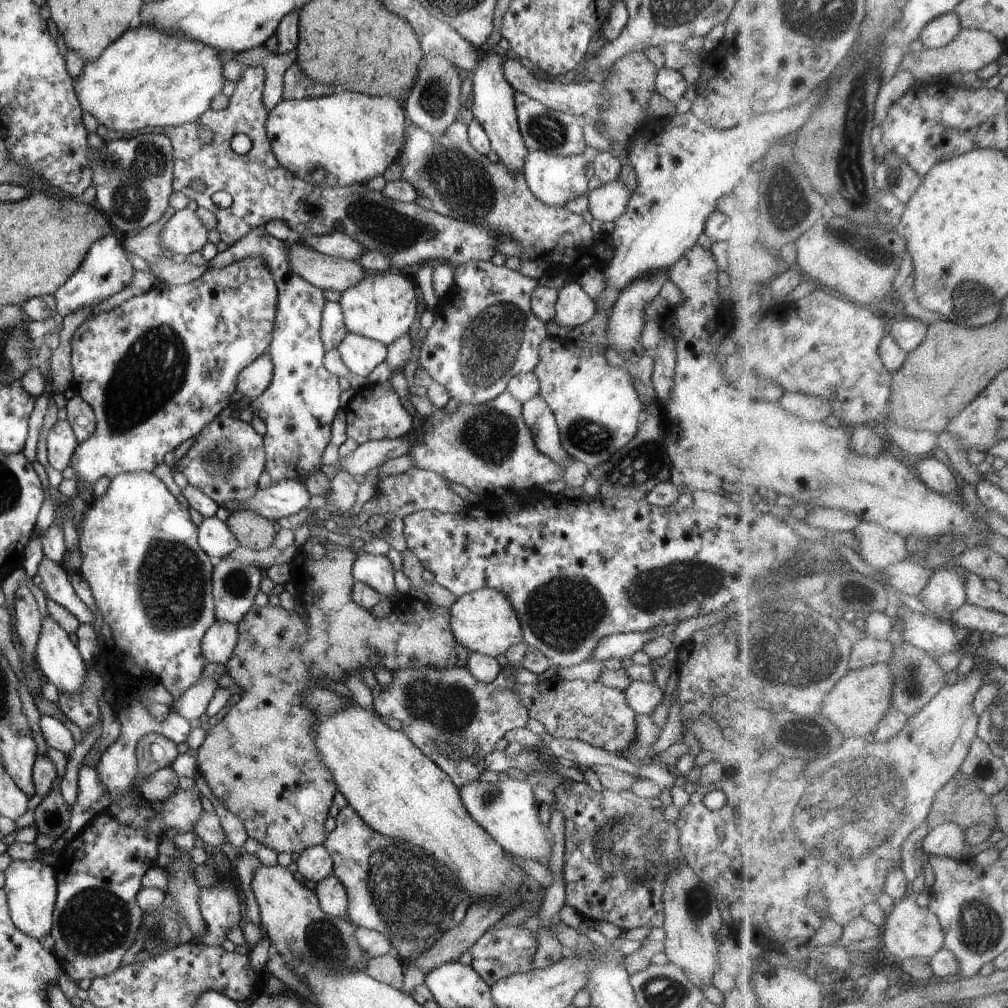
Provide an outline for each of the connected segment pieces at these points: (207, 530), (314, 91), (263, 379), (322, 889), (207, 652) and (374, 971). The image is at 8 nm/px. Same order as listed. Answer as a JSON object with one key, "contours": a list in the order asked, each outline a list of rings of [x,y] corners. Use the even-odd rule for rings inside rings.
{"contours":[[[[217,517],[204,518],[202,523],[197,527],[197,532],[200,548],[214,562],[224,559],[226,554],[230,554],[230,552],[236,550],[239,546],[232,530]]],[[[294,62],[286,74],[284,74],[284,98],[319,98],[322,96],[332,95],[336,86],[326,86],[326,84],[314,83],[306,76],[306,72],[302,71],[302,66],[298,62]]],[[[268,352],[262,354],[258,360],[248,364],[240,372],[236,382],[236,390],[243,394],[243,397],[250,397],[253,400],[261,396],[272,381],[273,364]]],[[[330,874],[312,887],[322,912],[336,918],[347,917],[346,890],[335,875]]],[[[216,620],[202,638],[202,656],[207,663],[225,664],[230,660],[236,642],[238,642],[237,626]]],[[[394,950],[383,956],[370,957],[365,964],[365,972],[374,980],[403,991],[403,976],[406,968]]]]}

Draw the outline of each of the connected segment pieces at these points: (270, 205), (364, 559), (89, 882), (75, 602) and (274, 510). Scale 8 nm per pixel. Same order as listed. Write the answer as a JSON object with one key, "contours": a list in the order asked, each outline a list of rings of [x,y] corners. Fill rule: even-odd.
{"contours":[[[[246,66],[236,82],[236,90],[230,96],[228,106],[224,110],[218,110],[217,112],[212,109],[206,110],[198,120],[183,126],[148,126],[148,128],[125,133],[123,136],[124,140],[130,140],[130,138],[136,138],[140,134],[162,134],[170,140],[174,156],[173,190],[182,192],[190,200],[196,202],[198,207],[206,208],[215,214],[218,220],[217,230],[222,241],[232,246],[232,244],[236,244],[238,240],[244,238],[246,234],[250,234],[252,230],[262,228],[268,224],[270,220],[280,220],[290,230],[294,231],[296,236],[323,236],[342,232],[342,234],[350,236],[352,240],[356,240],[358,244],[362,244],[364,249],[380,252],[380,254],[388,256],[391,270],[395,272],[400,272],[405,267],[416,264],[416,262],[421,266],[430,264],[430,262],[437,264],[448,262],[450,266],[456,268],[471,261],[490,261],[497,254],[496,246],[498,246],[500,240],[486,226],[470,224],[466,220],[454,220],[454,218],[421,208],[416,203],[399,203],[385,200],[382,192],[370,191],[366,183],[322,188],[309,184],[302,178],[294,176],[290,170],[286,170],[276,159],[272,146],[270,146],[270,140],[268,140],[265,132],[268,110],[263,106],[262,93],[266,77],[267,74],[262,66]],[[200,126],[212,131],[213,139],[210,143],[206,144],[200,139],[198,135]],[[238,134],[245,134],[252,141],[252,148],[244,155],[236,154],[231,148],[232,138]],[[194,178],[200,178],[206,184],[206,190],[202,194],[191,190],[190,182]],[[219,191],[226,192],[232,197],[232,205],[228,206],[228,208],[220,208],[212,201],[213,194]]],[[[360,552],[352,568],[355,582],[374,588],[380,596],[390,600],[393,605],[405,596],[395,585],[394,573],[395,568],[386,554],[373,556]]],[[[130,699],[116,711],[122,732],[118,740],[102,753],[94,768],[108,790],[110,806],[98,812],[80,835],[60,850],[53,865],[58,886],[52,931],[49,933],[56,943],[52,952],[62,972],[76,983],[109,976],[121,968],[126,951],[139,937],[144,916],[136,901],[136,895],[144,888],[142,876],[159,858],[159,846],[167,830],[180,826],[183,833],[194,833],[194,824],[204,810],[196,784],[190,790],[178,788],[172,796],[162,800],[162,812],[154,810],[150,802],[132,788],[138,772],[135,752],[142,736],[161,733],[178,745],[187,742],[192,731],[190,721],[178,713],[170,712],[164,721],[158,721],[148,709],[141,702]]],[[[44,556],[38,566],[38,575],[42,577],[41,586],[46,588],[48,597],[56,604],[66,608],[78,618],[79,625],[94,625],[94,614],[76,595],[69,576],[62,566]]],[[[282,478],[278,482],[272,482],[269,488],[261,489],[258,486],[254,496],[248,496],[246,500],[228,500],[220,502],[219,506],[230,510],[229,506],[235,504],[235,501],[246,503],[248,508],[244,511],[258,512],[260,516],[273,522],[311,506],[313,497],[304,483],[292,478]]]]}

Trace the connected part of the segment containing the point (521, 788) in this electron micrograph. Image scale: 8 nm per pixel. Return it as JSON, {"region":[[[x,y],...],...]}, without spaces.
{"region":[[[504,778],[497,782],[482,782],[474,780],[458,788],[460,800],[466,811],[492,840],[506,853],[520,858],[528,858],[539,864],[548,864],[552,850],[552,836],[548,824],[540,820],[533,794],[533,783],[530,778],[512,780]]]}

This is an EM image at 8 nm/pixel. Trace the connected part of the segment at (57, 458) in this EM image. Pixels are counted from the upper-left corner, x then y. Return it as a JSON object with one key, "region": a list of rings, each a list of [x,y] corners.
{"region":[[[58,421],[50,428],[50,432],[46,436],[48,462],[56,472],[61,473],[68,467],[78,444],[67,421]]]}

